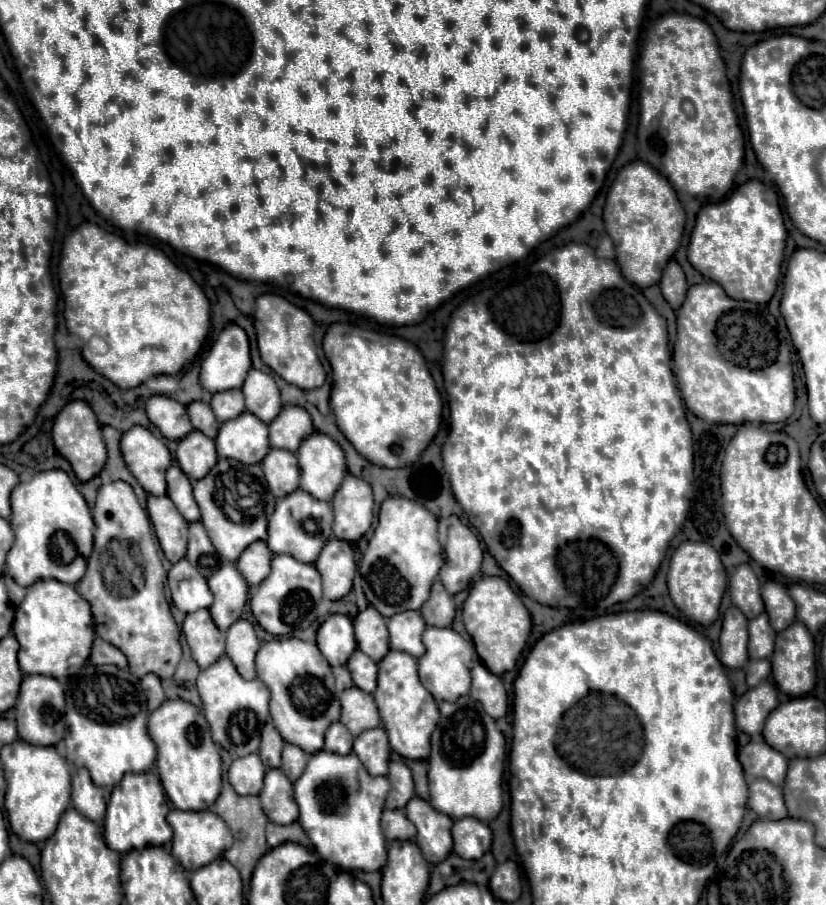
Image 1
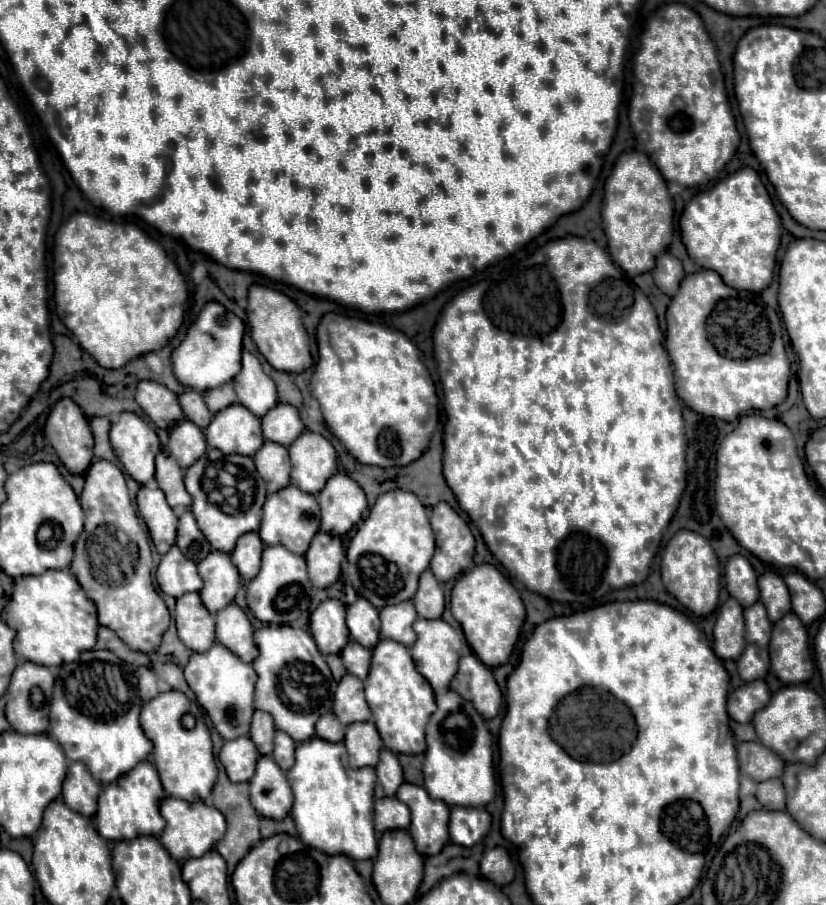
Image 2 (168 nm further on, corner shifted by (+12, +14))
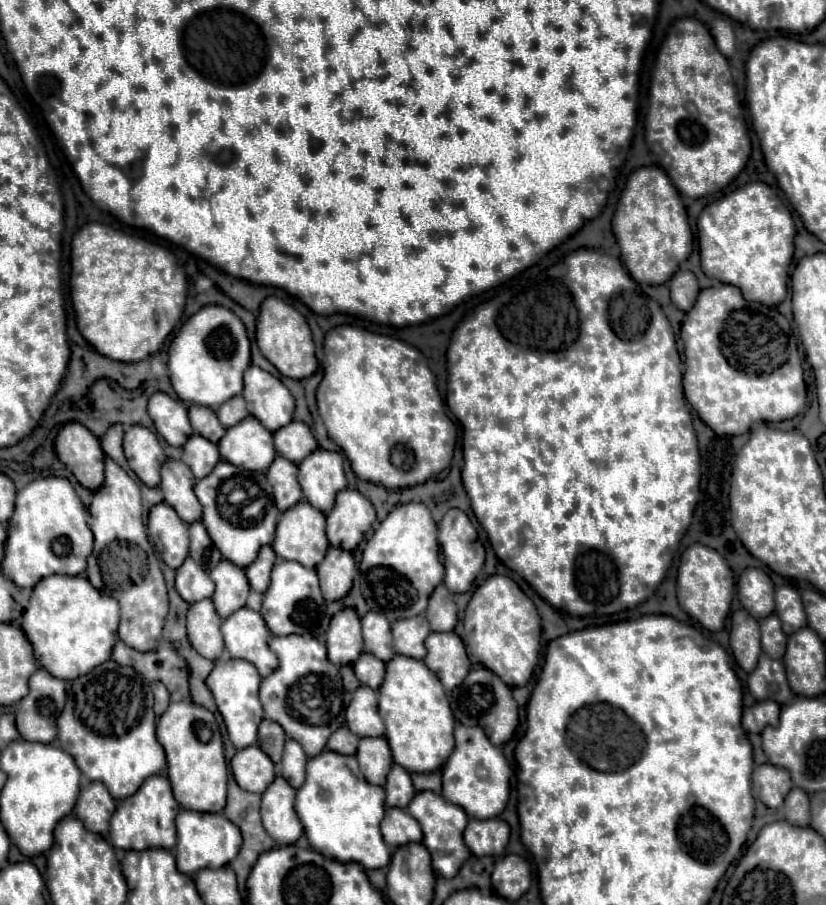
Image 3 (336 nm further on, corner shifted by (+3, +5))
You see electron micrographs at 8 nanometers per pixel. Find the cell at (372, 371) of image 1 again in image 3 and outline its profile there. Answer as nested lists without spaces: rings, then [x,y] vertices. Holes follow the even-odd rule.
[[[340,325],[326,333],[322,367],[324,379],[316,389],[318,415],[322,417],[330,439],[350,459],[352,471],[358,479],[388,489],[406,489],[426,483],[450,465],[458,429],[446,415],[444,403],[436,389],[434,373],[428,369],[424,355],[416,347],[394,337],[370,333],[360,327]],[[394,445],[408,445],[414,451],[416,465],[410,471],[402,471],[392,465],[390,453]]]

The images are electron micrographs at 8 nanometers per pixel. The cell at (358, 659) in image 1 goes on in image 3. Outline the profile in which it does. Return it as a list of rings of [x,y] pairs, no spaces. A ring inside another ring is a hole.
[[[362,653],[360,659],[354,663],[356,677],[360,679],[362,685],[368,685],[370,689],[378,689],[382,685],[384,669],[386,669],[386,665],[370,653]]]

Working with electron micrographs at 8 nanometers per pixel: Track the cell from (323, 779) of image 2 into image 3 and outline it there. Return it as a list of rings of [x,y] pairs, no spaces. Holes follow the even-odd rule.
[[[324,751],[322,755],[308,759],[306,783],[296,793],[296,813],[304,825],[308,843],[320,855],[336,859],[340,863],[358,863],[364,869],[380,869],[390,863],[390,849],[382,839],[380,821],[384,815],[384,789],[372,787],[360,775],[354,775],[348,767],[348,757],[334,751]]]

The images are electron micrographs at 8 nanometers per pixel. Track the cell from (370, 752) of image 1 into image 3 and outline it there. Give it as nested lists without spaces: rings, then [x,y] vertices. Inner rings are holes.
[[[362,737],[358,745],[360,773],[370,785],[384,785],[386,775],[392,767],[392,753],[384,737]]]

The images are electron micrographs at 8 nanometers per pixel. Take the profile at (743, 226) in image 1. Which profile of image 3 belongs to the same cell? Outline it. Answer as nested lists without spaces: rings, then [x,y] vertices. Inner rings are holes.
[[[762,181],[748,183],[710,203],[698,217],[702,271],[710,279],[734,285],[746,301],[776,307],[788,293],[788,267],[794,257],[794,221],[788,207]]]

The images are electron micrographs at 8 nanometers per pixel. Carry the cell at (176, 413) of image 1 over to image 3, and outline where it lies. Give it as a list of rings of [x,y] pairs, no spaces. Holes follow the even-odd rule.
[[[154,393],[148,401],[148,415],[154,421],[156,431],[172,447],[182,447],[194,429],[188,421],[188,405],[172,399],[166,393]]]

